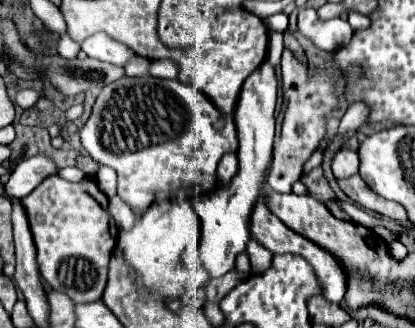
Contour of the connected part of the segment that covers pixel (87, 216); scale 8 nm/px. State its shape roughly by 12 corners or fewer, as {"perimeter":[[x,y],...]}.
{"perimeter":[[92,178],[20,200],[42,278],[102,298],[118,236]]}

